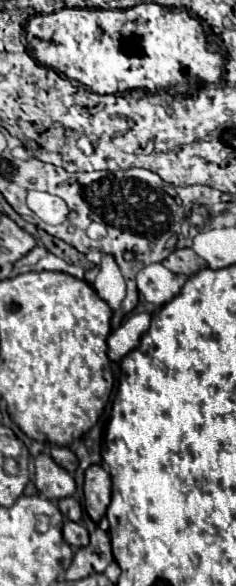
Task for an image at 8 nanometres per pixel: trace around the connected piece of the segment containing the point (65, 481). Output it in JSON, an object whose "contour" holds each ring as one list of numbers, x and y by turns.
{"contour":[[40,454,36,458,36,488,42,496,48,500,60,500,68,498,76,492,76,482,72,474,68,474,64,468,58,468,54,460,50,460,48,454]]}

